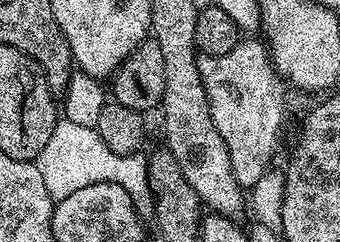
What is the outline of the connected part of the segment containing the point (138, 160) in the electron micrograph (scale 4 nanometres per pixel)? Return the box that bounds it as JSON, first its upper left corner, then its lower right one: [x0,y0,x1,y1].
[34,121,149,204]

